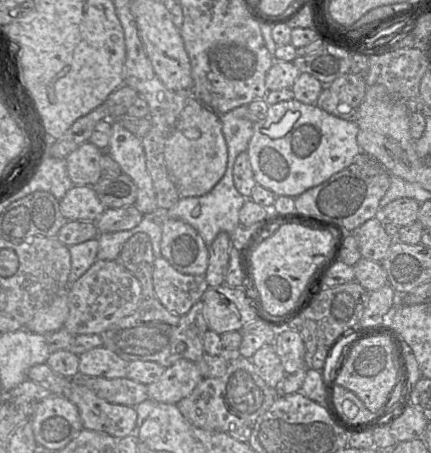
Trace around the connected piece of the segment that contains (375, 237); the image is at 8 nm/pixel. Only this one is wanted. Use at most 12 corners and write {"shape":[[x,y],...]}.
{"shape":[[379,211],[355,234],[361,256],[384,259],[393,243],[381,224]]}

